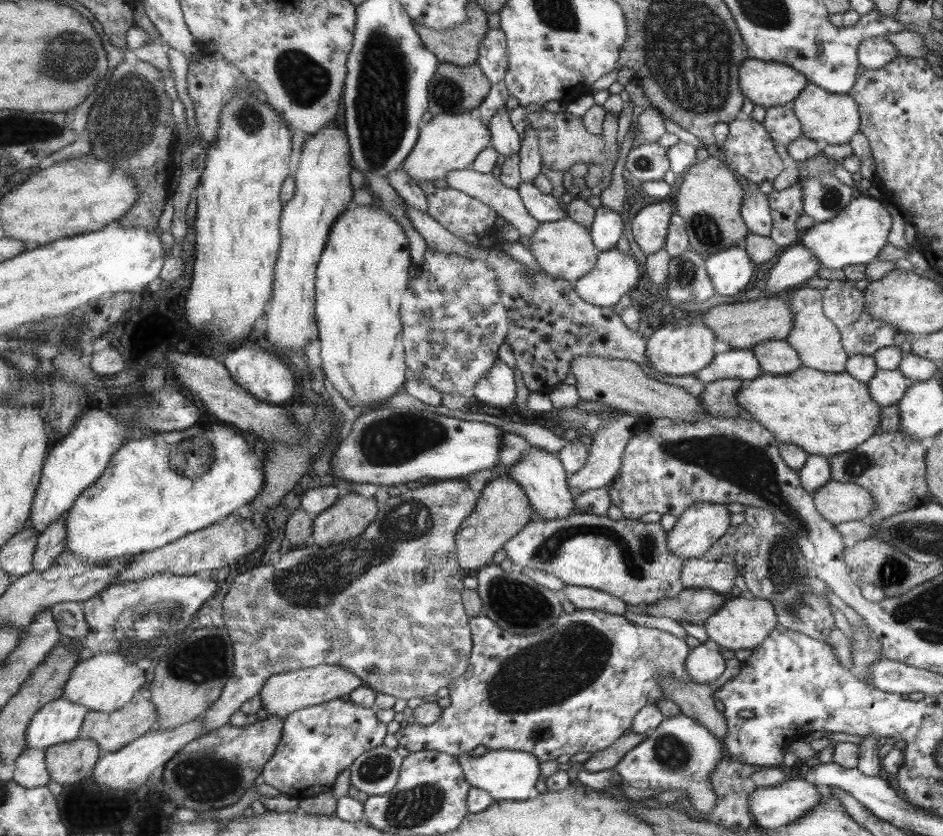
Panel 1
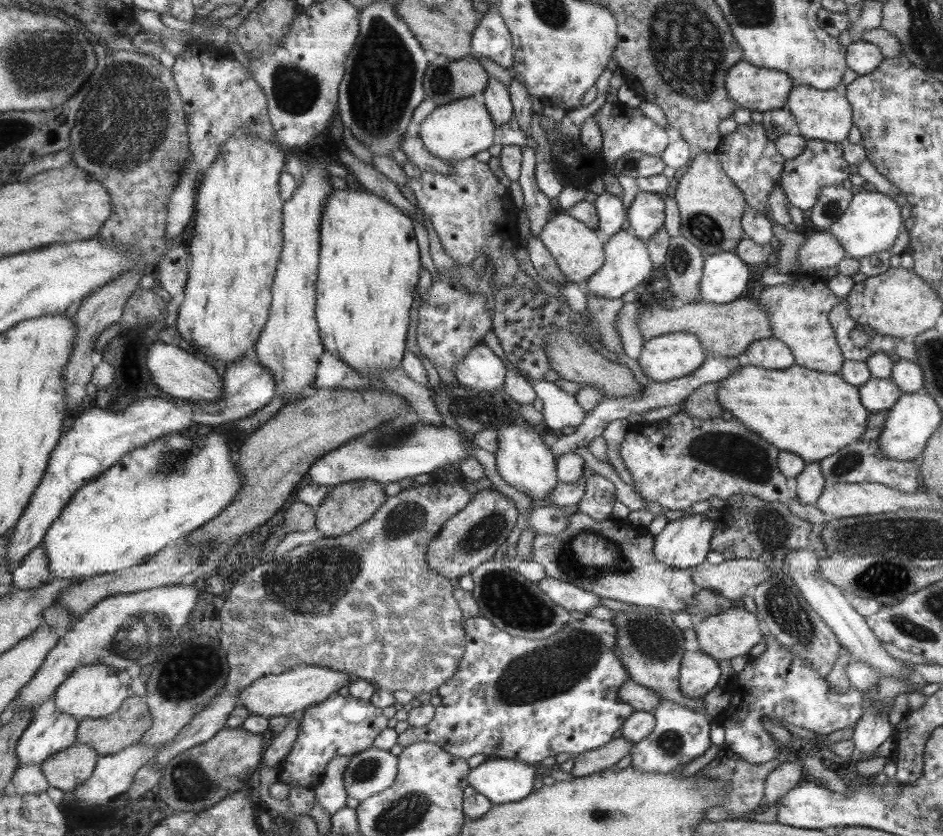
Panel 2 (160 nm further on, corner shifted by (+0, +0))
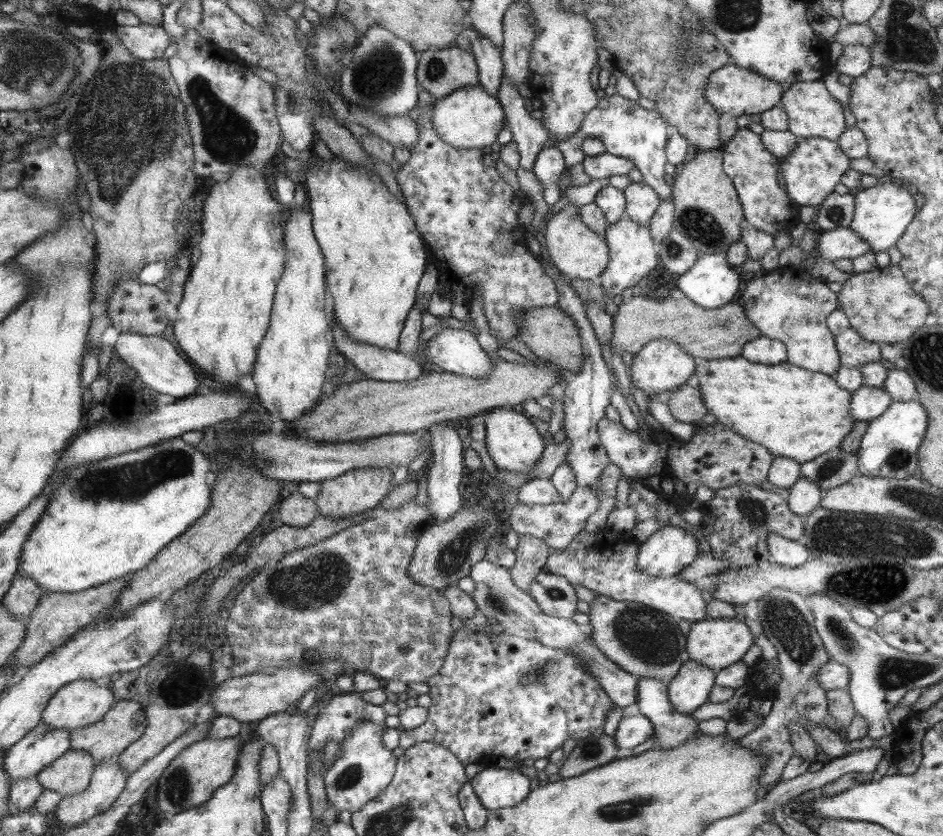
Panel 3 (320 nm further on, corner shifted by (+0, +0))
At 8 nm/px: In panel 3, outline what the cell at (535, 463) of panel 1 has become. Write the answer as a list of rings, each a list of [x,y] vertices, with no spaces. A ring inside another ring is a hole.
[[[495,407],[484,412],[483,424],[485,427],[484,442],[489,457],[498,471],[511,474],[527,475],[528,480],[533,478],[533,470],[544,454],[543,440],[533,428],[533,424],[521,416],[521,412],[513,408]]]

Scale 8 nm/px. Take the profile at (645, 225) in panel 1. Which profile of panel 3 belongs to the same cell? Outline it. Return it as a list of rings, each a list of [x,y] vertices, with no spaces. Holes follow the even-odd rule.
[[[631,182],[623,190],[625,208],[623,218],[648,226],[660,204],[659,195],[643,182]]]

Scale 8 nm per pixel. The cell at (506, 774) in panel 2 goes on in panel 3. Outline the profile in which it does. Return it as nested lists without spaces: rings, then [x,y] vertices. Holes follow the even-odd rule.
[[[482,767],[469,784],[487,811],[519,805],[529,794],[529,780],[517,772]]]

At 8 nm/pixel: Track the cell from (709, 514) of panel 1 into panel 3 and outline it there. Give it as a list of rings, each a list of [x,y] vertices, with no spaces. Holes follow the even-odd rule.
[[[667,524],[640,544],[636,566],[649,576],[676,575],[695,558],[697,545],[691,533]]]

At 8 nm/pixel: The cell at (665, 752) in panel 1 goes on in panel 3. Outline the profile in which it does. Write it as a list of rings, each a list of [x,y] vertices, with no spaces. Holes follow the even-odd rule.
[[[651,677],[636,680],[636,704],[633,712],[646,716],[657,737],[651,749],[671,749],[691,741],[699,733],[690,713],[681,714],[671,705],[664,682]]]

